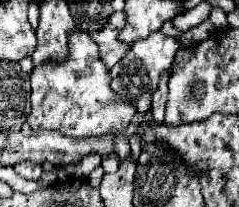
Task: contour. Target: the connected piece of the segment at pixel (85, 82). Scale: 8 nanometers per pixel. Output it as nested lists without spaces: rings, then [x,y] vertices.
[[[70,33],[66,61],[50,61],[34,67],[30,81],[32,113],[28,115],[28,125],[32,129],[60,131],[70,137],[106,135],[108,131],[128,127],[136,113],[136,107],[130,101],[124,101],[110,89],[110,69],[102,63],[98,47],[88,33]]]

